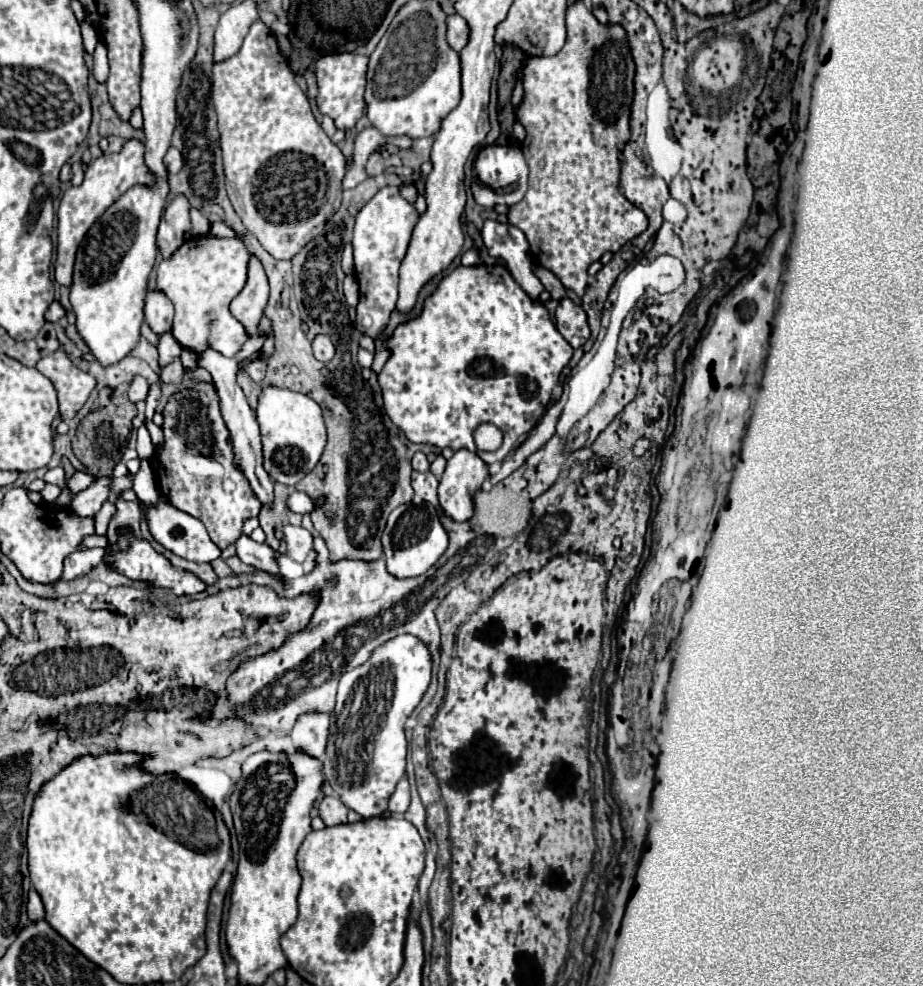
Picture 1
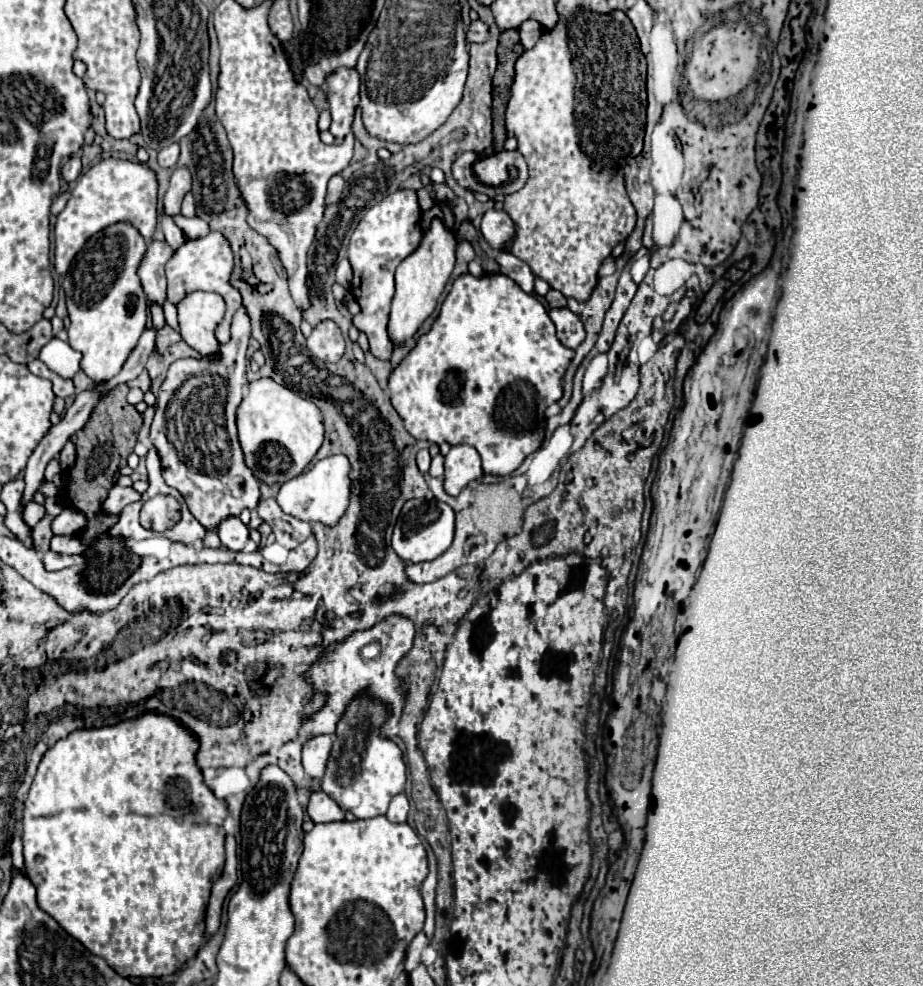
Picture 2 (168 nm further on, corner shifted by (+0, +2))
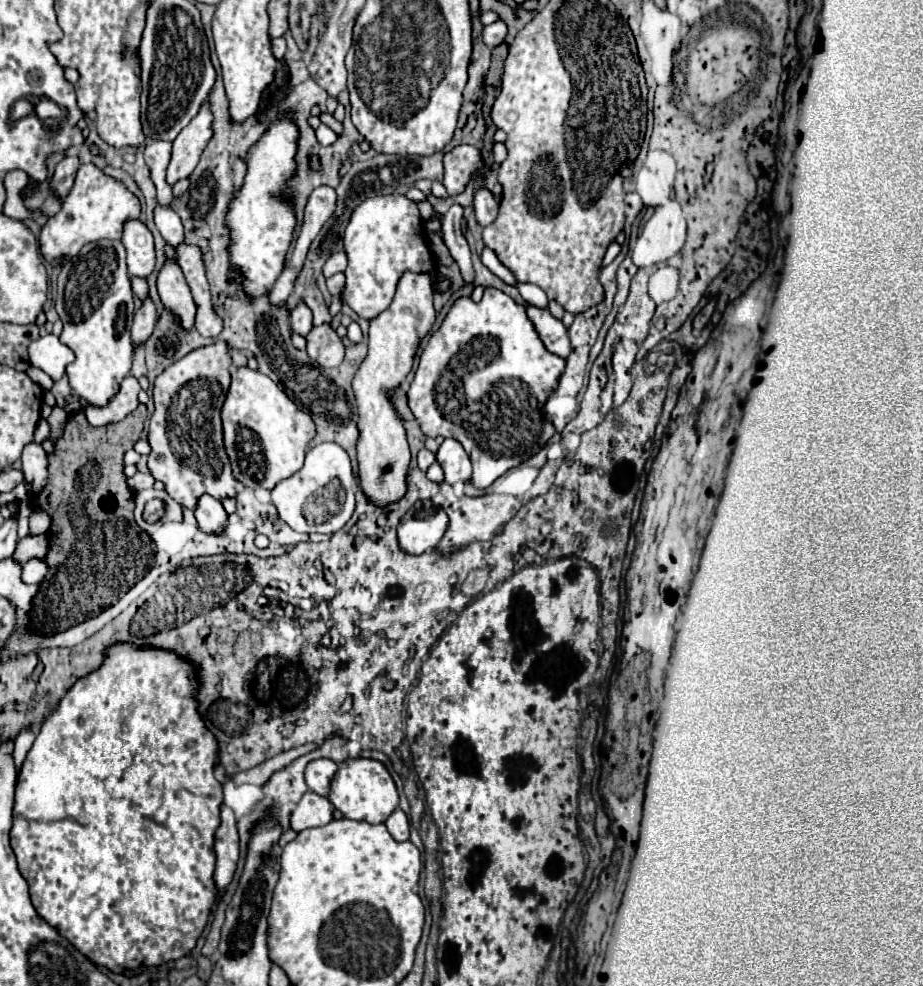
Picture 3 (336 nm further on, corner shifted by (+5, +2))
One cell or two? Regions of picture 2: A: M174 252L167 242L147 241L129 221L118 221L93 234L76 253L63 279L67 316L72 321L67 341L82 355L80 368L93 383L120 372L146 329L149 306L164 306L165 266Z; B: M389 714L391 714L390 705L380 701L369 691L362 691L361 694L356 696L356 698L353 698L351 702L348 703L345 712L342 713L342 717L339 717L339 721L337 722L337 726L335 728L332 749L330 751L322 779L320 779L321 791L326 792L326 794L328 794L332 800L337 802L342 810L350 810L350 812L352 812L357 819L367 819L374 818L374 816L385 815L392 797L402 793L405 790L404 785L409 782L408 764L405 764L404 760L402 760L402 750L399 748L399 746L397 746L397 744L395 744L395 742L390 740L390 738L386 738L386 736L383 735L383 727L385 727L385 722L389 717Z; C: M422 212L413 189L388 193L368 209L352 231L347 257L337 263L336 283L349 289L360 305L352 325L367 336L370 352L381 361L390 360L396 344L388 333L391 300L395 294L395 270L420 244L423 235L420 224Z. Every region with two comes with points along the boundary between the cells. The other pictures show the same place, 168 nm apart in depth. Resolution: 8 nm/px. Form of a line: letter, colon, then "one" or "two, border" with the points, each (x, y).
A: two, border (147, 241), (145, 253), (137, 268), (137, 276), (149, 305)
B: one
C: two, border (347, 257), (346, 259), (352, 271), (349, 288)

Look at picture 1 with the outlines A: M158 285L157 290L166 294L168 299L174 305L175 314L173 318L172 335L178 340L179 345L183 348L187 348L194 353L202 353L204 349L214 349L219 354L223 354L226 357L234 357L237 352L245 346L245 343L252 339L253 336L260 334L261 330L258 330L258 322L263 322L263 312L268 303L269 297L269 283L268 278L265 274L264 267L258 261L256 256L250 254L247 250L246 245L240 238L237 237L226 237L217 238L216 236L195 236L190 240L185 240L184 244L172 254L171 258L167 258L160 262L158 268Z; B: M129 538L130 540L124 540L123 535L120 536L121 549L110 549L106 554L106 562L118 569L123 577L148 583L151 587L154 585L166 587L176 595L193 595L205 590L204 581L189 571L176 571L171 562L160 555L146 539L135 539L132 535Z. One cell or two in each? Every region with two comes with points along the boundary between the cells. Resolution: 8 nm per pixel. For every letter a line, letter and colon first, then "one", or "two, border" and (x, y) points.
A: two, border (251, 255), (248, 260), (245, 284), (229, 305), (229, 311), (244, 328), (249, 338)
B: one

